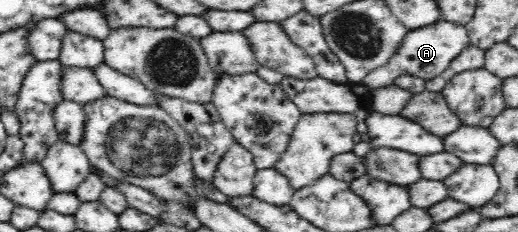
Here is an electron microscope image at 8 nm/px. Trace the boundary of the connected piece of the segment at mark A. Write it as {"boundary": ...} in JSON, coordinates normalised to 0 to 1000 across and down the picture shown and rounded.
{"boundary":[[[857,82],[822,116],[790,129],[780,155],[772,207],[749,272],[716,310],[695,362],[714,388],[753,375],[768,332],[801,328],[822,349],[847,332],[880,246],[907,190],[902,125]]]}

